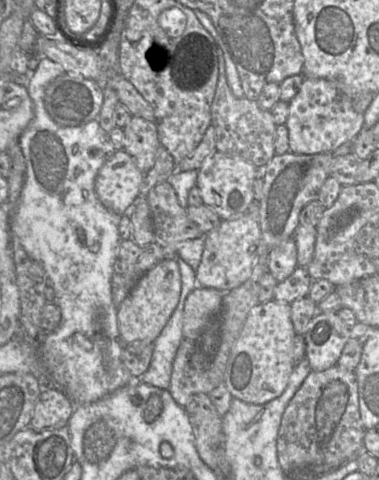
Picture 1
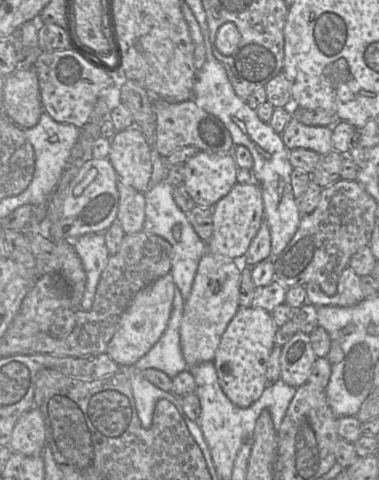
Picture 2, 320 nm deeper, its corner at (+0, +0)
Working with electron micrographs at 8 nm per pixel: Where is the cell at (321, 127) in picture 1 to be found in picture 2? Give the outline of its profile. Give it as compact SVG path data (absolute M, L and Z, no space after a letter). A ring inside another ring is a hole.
M293 115L281 133L281 138L290 151L295 148L313 150L323 156L332 151L332 127L307 126Z

